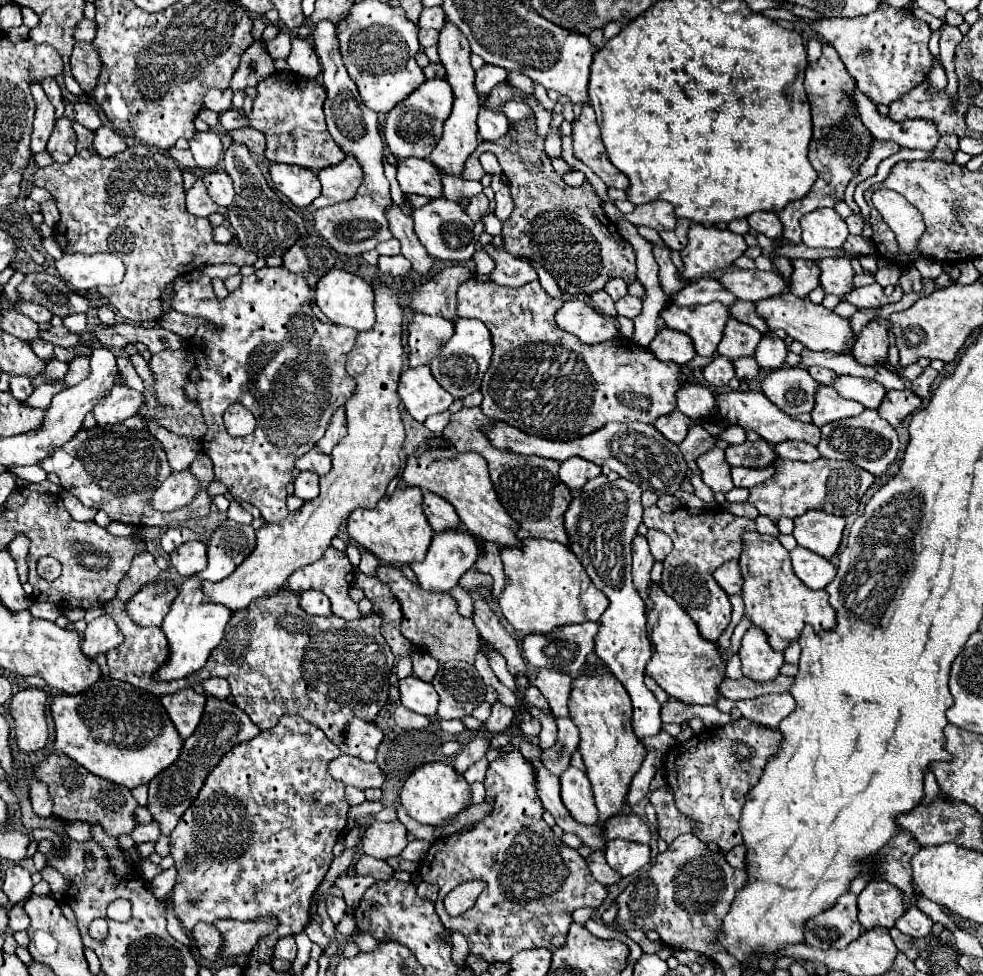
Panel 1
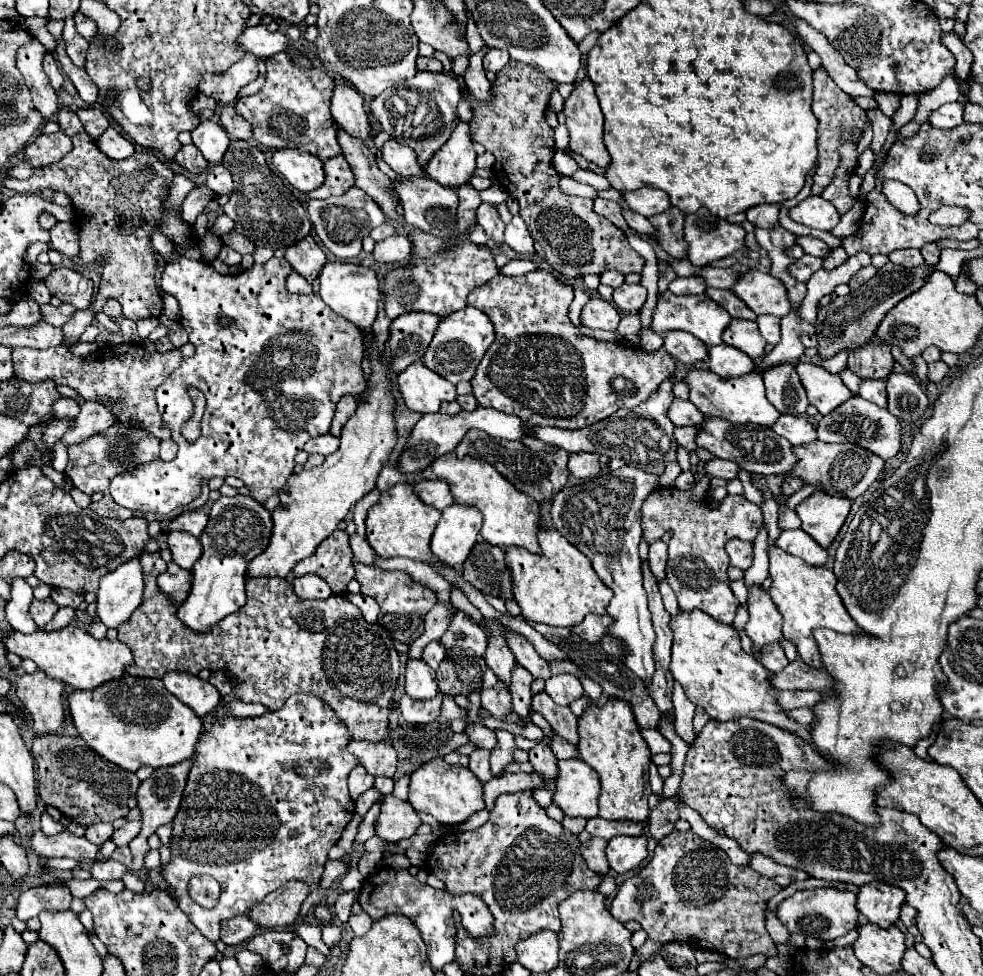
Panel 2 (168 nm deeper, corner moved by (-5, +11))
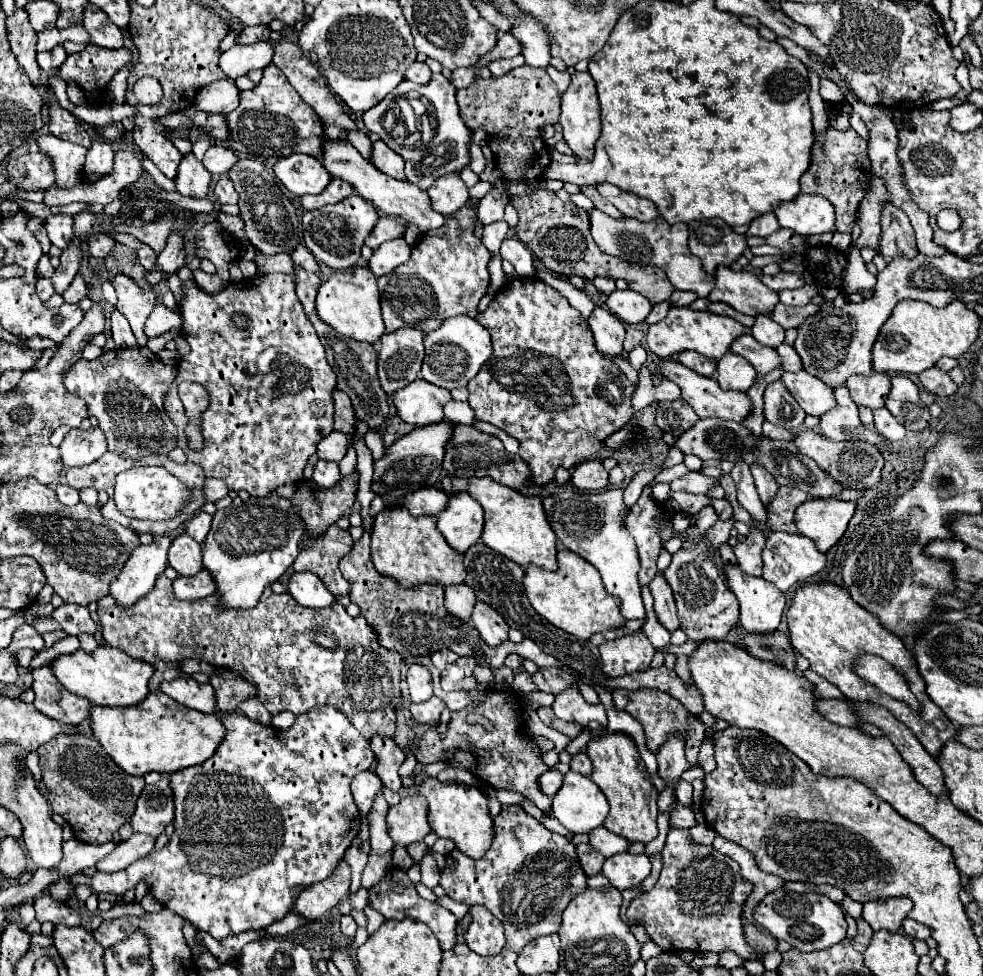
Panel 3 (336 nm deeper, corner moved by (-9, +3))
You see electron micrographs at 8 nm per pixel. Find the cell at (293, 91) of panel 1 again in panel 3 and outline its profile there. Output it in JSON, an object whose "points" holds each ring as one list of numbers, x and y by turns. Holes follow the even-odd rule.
{"points":[[268,64,264,68,264,78,254,90,246,90,240,94,240,106,230,112,228,126,232,130,230,136,230,148,236,152,256,154,256,156,276,156,286,158,294,152,310,154,314,158,322,158,322,136,324,126,316,112,294,92,286,76,282,76,282,70,274,64]]}

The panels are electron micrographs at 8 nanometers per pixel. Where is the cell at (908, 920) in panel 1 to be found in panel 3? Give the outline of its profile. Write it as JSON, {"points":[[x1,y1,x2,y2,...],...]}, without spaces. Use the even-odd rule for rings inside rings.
{"points":[[906,918,906,920,904,920,902,930,904,930,904,934,906,934,906,936,910,936,910,938,920,938,920,940,924,940,924,938,928,938,928,936,930,936,930,932,928,932,928,928,926,928,926,926,922,926,922,924,918,924,918,922,910,920,910,918]]}

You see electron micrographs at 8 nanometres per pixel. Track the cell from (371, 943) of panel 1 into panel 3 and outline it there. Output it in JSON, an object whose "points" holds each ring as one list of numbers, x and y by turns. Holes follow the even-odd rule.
{"points":[[366,908,364,914,366,914,366,918,368,918,368,926,366,926,366,930,368,930,368,934,372,934,372,932,384,922,384,916,382,916,380,912,372,910,372,908]]}

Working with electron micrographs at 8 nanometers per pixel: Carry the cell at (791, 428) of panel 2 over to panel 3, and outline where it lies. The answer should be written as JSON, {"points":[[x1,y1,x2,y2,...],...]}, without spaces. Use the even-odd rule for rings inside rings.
{"points":[[770,422,762,424,762,434,770,440,794,440,794,434,790,430,784,430,782,426,774,426]]}

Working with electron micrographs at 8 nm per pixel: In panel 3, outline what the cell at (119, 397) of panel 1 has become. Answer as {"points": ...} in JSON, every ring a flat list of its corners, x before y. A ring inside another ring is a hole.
{"points":[[98,426,88,430,74,428,64,436,60,452,64,466,86,466,106,452,106,436,100,432]]}

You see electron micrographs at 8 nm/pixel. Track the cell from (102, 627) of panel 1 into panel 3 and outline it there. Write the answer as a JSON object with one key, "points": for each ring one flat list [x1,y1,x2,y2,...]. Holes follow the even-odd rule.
{"points":[[154,536,154,542,144,546,140,544,138,548,134,548,132,556,128,558,128,562,124,564,122,572,118,574,118,578,110,584,110,596,116,600,116,606,120,608,132,608,142,596,146,596,146,592,150,592,154,588,154,580,158,574,162,574,168,566,168,548,170,548,172,538,170,536]]}

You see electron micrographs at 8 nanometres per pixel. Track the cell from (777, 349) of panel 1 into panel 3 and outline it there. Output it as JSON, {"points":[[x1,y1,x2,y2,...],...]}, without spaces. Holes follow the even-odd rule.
{"points":[[758,316,750,332,760,344,770,346,770,348,778,348,784,342,784,328,766,316]]}

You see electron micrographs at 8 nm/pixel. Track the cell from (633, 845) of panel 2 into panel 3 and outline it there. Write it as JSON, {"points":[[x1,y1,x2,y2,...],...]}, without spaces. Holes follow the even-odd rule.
{"points":[[620,852,606,858,602,866,602,874,610,880,614,888,626,890,638,886,650,874,650,860,646,854]]}

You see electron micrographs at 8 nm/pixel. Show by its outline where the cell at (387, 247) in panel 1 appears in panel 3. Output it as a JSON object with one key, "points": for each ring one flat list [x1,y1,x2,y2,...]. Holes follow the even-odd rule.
{"points":[[380,216,376,228,372,230,370,238,366,240,366,246,376,250,380,244,404,236,404,232,406,232,406,226,398,218,394,218,394,216]]}

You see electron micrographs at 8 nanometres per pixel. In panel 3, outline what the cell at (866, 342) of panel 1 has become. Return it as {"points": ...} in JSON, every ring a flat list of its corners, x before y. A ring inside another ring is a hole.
{"points":[[872,372,870,376,850,376,846,386,850,388,850,396,856,404,868,406,872,410,882,408,890,392,890,374]]}

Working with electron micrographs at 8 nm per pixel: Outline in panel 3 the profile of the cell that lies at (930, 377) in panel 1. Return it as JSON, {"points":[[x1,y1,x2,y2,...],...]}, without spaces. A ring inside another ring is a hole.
{"points":[[940,368,924,370,918,378,920,378,922,386,936,396,952,396,958,390,958,386,952,382,952,378,946,372,942,372]]}

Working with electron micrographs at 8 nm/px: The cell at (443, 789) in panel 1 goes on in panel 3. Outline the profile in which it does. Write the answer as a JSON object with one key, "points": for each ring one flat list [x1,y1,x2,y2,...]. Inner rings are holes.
{"points":[[424,778,418,792,428,802,428,822,440,838,454,840,458,850,470,858,482,858,486,854,492,844,492,818,488,814,488,798,480,788,458,782,440,782,438,778]]}

